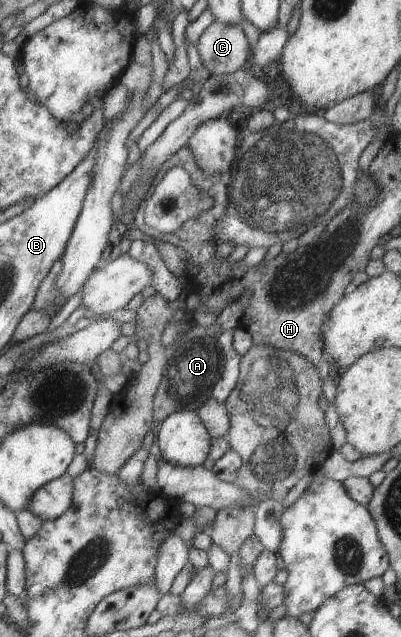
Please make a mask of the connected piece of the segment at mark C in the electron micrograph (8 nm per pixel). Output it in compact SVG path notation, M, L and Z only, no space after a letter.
M214 20L199 35L196 46L202 65L213 76L234 73L246 67L249 62L248 42L239 24L227 25L227 23L219 23Z

